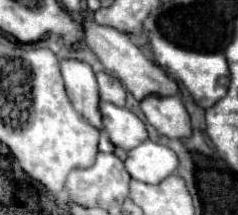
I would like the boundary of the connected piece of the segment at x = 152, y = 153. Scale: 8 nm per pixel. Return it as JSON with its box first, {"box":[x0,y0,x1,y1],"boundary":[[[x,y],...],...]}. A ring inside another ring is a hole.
{"box":[124,140,178,184],"boundary":[[[146,140],[138,144],[134,150],[126,152],[124,168],[134,180],[158,184],[166,176],[176,172],[178,156],[170,148],[156,144],[152,140]]]}

